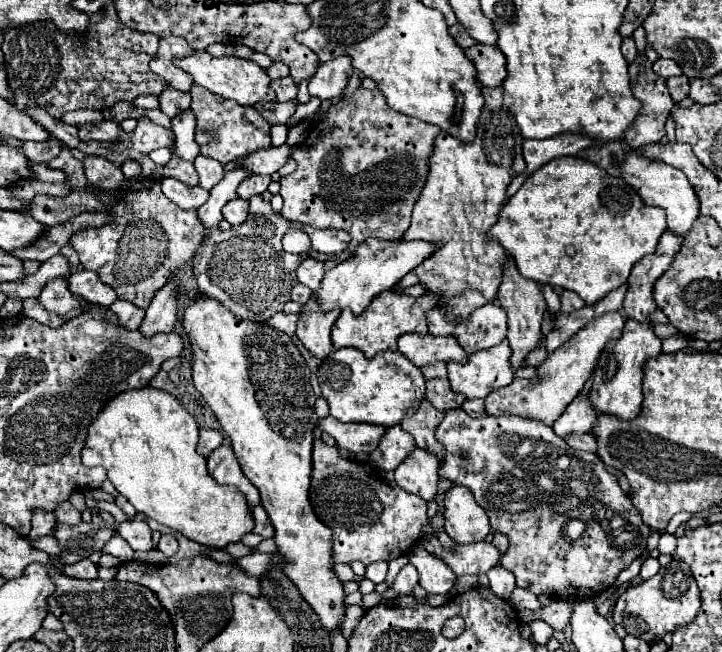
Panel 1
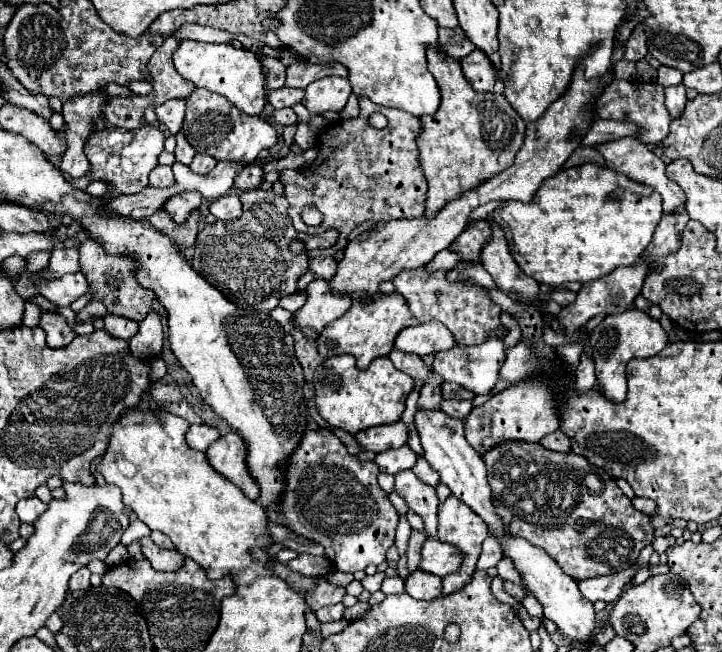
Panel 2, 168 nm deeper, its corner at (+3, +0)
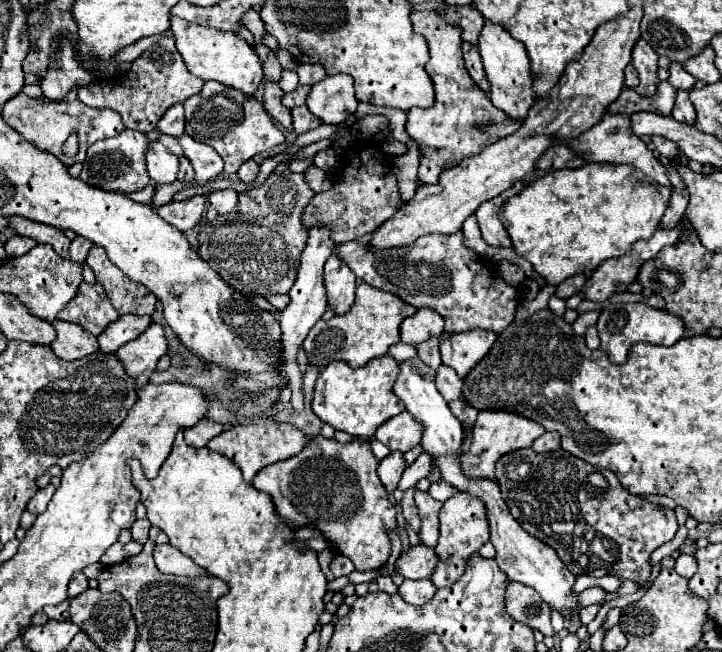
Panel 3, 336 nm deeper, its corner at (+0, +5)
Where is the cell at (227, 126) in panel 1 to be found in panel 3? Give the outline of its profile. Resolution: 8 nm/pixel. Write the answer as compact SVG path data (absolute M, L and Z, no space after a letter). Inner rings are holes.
M206 82L198 96L184 102L186 108L186 134L198 142L210 144L224 158L224 172L236 174L236 170L250 158L284 142L282 130L268 116L262 102L248 98L244 92L224 86L220 82Z

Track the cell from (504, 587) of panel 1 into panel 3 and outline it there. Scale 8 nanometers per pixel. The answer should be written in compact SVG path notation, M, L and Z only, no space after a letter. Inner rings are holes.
M518 582L508 584L508 588L506 588L506 612L514 620L530 626L532 630L542 632L544 636L554 634L554 628L550 624L552 608L530 586L522 586Z

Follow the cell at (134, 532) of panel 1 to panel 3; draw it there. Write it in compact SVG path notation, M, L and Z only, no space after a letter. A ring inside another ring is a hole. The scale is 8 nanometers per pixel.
M158 544L154 548L154 560L160 572L176 574L176 576L210 576L202 568L198 568L188 556L178 552L178 548L170 544Z

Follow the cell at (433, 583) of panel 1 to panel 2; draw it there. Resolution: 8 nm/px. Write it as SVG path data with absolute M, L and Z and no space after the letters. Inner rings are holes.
M415 571L405 579L405 591L413 599L423 599L423 601L437 599L443 589L441 585L443 585L443 581L439 575L425 573L425 571Z

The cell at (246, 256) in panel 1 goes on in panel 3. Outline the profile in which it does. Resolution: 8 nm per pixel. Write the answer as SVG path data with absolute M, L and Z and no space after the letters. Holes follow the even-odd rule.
M290 170L272 172L264 186L242 192L232 212L204 222L198 232L198 254L204 258L234 290L244 296L280 290L286 294L296 278L300 254L308 240L308 230L302 224L302 212L314 198L314 192L304 180L304 174Z

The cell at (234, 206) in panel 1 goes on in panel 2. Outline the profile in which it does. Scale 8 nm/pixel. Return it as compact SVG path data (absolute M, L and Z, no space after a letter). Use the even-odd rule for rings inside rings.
M229 193L223 195L219 199L215 199L209 207L209 211L219 219L219 221L229 221L229 219L239 219L243 209L241 209L241 201L237 193Z

